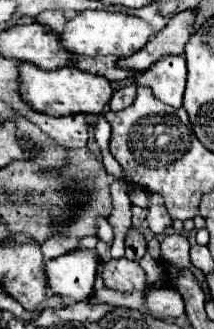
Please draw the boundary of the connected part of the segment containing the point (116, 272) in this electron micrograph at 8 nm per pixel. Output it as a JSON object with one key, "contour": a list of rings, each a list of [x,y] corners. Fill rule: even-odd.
{"contour":[[[118,258],[118,260],[110,260],[108,264],[102,264],[102,276],[104,276],[104,284],[114,290],[122,290],[122,292],[148,290],[146,272],[138,262],[132,262],[128,258]]]}

